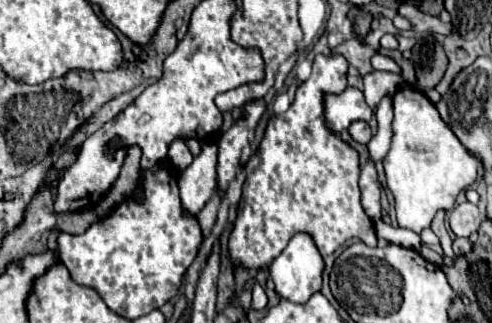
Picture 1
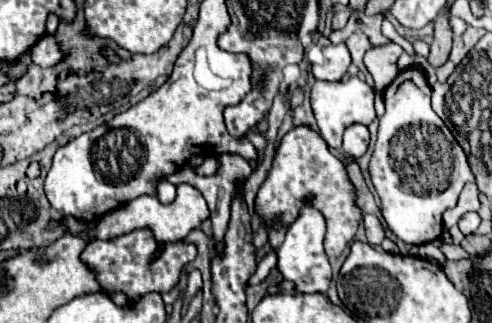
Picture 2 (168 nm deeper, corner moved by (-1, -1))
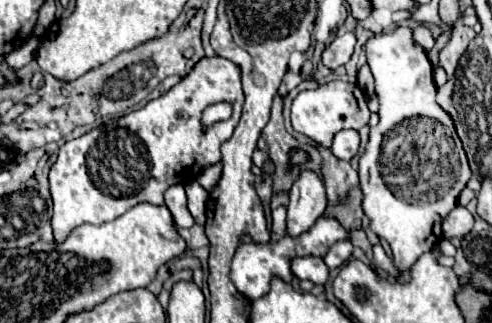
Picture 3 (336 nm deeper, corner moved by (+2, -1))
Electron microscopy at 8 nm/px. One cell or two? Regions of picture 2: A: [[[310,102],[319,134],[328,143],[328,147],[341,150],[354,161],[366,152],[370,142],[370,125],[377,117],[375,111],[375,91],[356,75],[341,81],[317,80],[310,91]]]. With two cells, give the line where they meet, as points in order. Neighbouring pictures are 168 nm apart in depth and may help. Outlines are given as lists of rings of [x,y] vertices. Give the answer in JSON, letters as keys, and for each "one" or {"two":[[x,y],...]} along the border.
{"A":{"two":[[367,127],[361,123],[352,123],[343,132],[341,149]]}}

